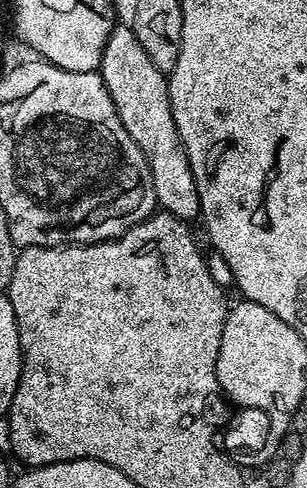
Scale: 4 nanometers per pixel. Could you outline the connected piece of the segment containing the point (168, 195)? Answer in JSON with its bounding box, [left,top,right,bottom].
[99,24,201,222]

